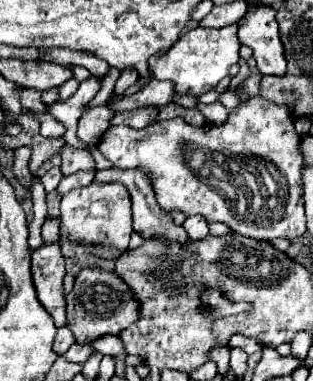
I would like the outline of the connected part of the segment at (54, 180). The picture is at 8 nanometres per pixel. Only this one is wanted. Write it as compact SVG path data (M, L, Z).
M51 167L51 169L41 177L41 183L43 183L45 191L49 193L49 191L53 191L53 189L59 185L59 181L61 181L61 179L63 179L61 167Z

